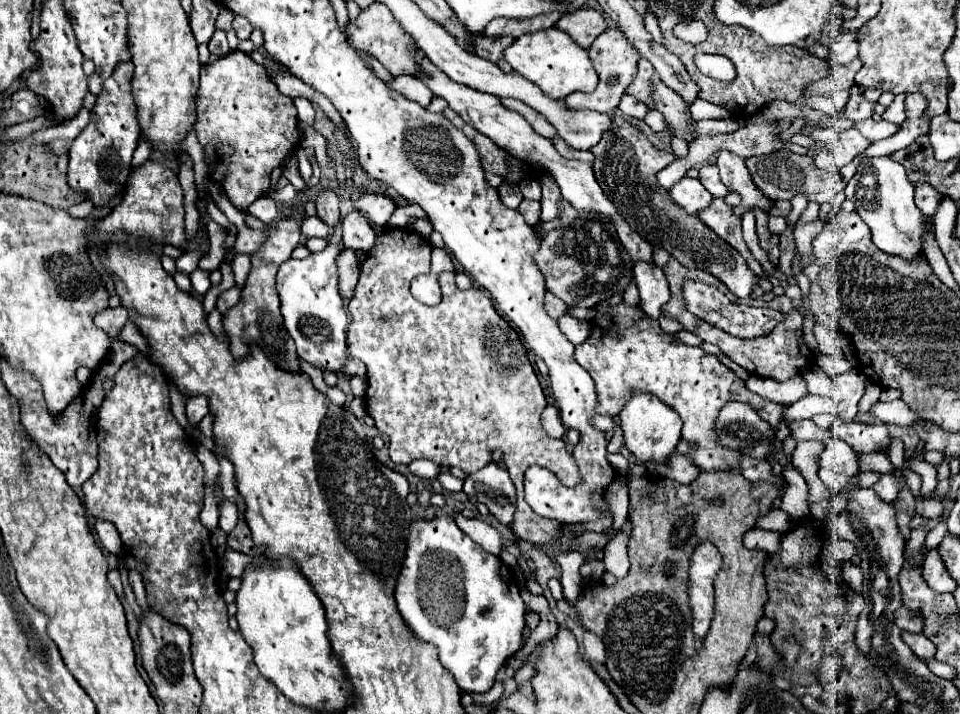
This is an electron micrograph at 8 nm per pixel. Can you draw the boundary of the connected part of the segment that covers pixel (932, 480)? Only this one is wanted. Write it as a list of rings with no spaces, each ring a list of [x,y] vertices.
[[[911,457],[911,459],[907,461],[907,467],[909,467],[911,471],[915,471],[915,473],[921,475],[921,481],[923,481],[921,493],[933,495],[935,485],[937,485],[937,469],[935,469],[931,463],[927,463],[927,461],[919,459],[919,457]]]

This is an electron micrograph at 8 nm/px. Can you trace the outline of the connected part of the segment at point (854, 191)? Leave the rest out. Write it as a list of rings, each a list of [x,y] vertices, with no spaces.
[[[875,157],[863,161],[863,165],[859,165],[859,173],[861,175],[853,175],[853,179],[847,183],[845,195],[855,203],[855,211],[869,225],[875,247],[905,261],[913,261],[915,257],[923,255],[923,235],[931,225],[931,217],[923,215],[915,205],[913,183],[907,179],[903,167],[891,157]]]

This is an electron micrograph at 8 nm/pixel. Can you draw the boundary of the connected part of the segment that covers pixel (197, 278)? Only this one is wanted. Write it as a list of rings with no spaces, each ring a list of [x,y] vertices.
[[[195,269],[191,273],[191,283],[193,283],[193,291],[197,295],[205,295],[207,289],[211,287],[211,281],[209,281],[209,271],[203,271],[203,269]]]

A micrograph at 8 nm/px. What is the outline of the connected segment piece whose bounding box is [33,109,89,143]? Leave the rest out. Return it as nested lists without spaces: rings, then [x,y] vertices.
[[[81,109],[75,119],[69,119],[65,123],[61,123],[61,125],[55,125],[55,127],[49,127],[49,129],[35,131],[33,137],[39,139],[39,141],[45,141],[45,143],[51,143],[51,141],[57,141],[57,139],[73,141],[83,131],[83,127],[87,123],[89,123],[89,111],[87,109]]]

